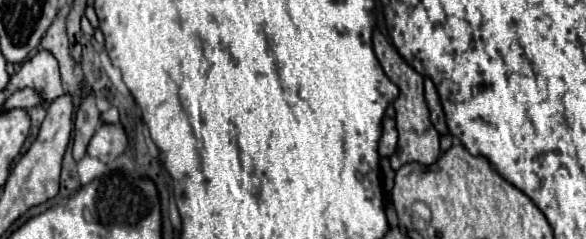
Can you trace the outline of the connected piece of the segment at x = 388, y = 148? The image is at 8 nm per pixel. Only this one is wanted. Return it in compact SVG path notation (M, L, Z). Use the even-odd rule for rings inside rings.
M384 118L382 120L382 136L380 136L380 142L378 142L380 156L390 156L396 150L396 142L398 142L396 124L394 124L392 118Z

